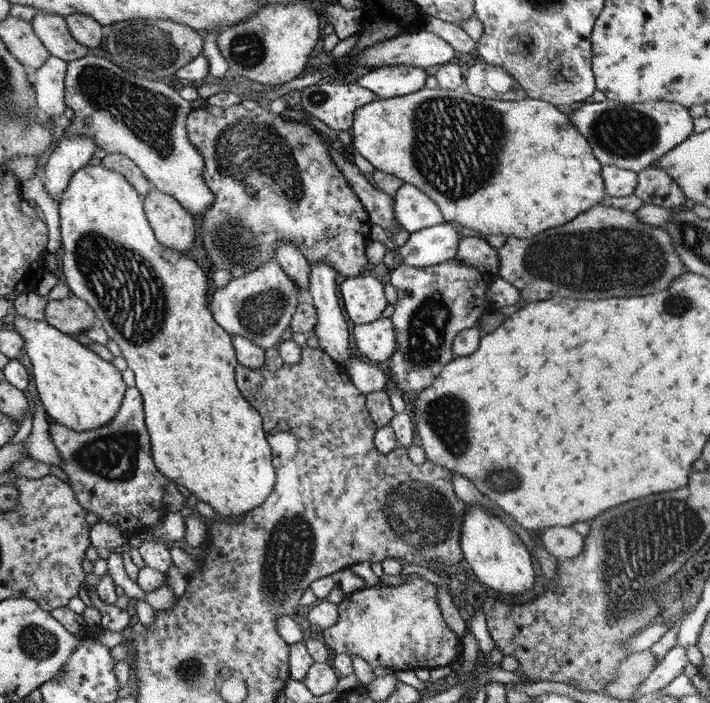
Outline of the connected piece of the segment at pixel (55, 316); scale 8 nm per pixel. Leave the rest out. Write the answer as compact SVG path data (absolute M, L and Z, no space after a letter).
M73 294L63 300L48 298L43 314L43 320L49 326L69 336L83 334L86 329L97 324L91 307Z

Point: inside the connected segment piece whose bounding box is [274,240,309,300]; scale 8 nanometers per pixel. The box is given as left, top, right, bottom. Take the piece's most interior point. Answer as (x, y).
(290, 260)

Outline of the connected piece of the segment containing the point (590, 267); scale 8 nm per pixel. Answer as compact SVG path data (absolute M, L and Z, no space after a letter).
M602 203L578 214L564 225L547 229L532 238L506 237L496 253L499 278L511 284L526 303L549 300L551 297L597 300L601 296L645 296L653 290L665 290L669 282L683 272L682 262L673 250L666 229L643 224L635 213L607 208Z

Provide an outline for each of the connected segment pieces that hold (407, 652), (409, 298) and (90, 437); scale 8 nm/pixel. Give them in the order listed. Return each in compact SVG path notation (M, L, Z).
M418 575L407 576L405 584L363 587L344 595L337 605L337 622L318 631L318 637L336 654L359 656L373 668L412 670L450 666L461 657L460 638L445 625L437 608L436 588Z
M456 258L425 268L411 268L402 263L390 269L385 281L396 290L390 317L396 343L387 364L392 367L395 388L411 400L439 376L447 362L451 362L455 335L460 330L477 327L481 314L490 309L485 296L488 284L476 268Z
M134 386L125 389L115 416L112 416L107 424L90 431L75 432L61 424L53 423L48 425L48 431L50 441L61 456L59 468L66 476L65 482L85 513L93 513L97 520L115 526L126 539L151 530L161 522L166 513L165 506L161 502L163 487L168 480L153 464L149 436L144 424L142 400Z

